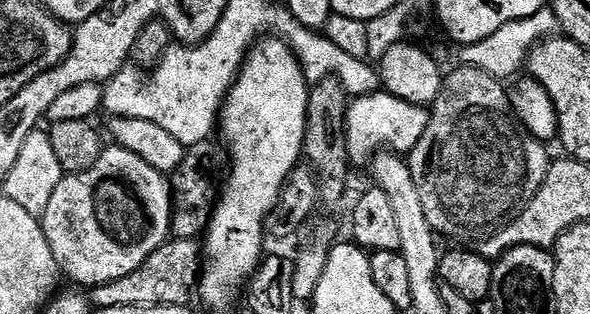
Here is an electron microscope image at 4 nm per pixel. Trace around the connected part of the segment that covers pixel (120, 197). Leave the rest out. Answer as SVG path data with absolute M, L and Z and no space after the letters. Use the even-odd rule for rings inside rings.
M111 144L89 172L68 174L53 188L41 223L60 275L94 288L137 272L168 241L171 212L168 175L145 164L141 156Z

